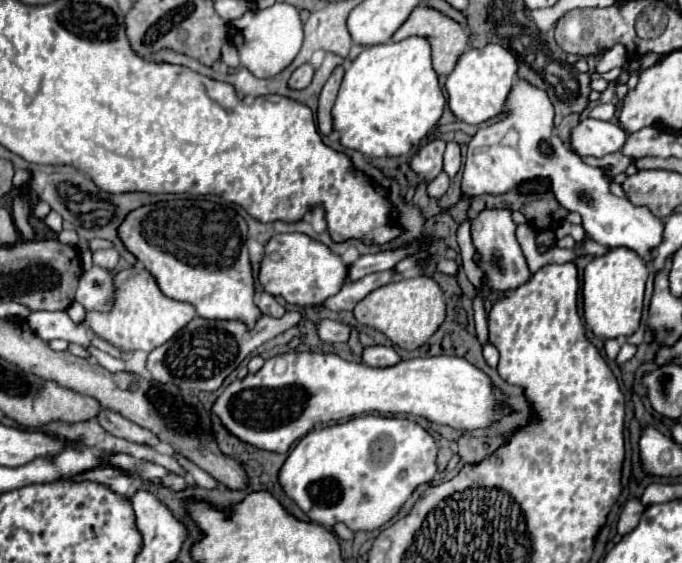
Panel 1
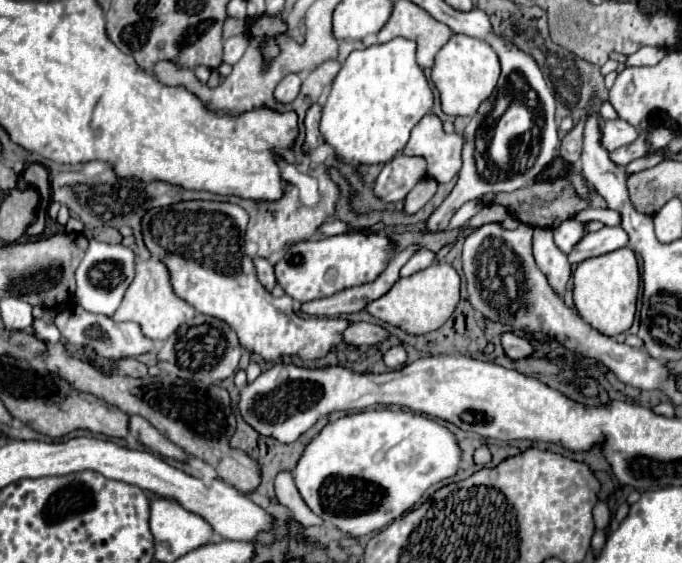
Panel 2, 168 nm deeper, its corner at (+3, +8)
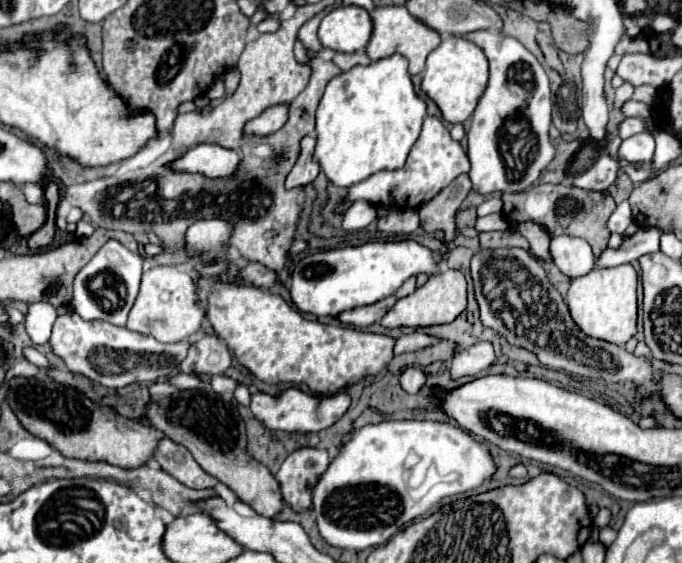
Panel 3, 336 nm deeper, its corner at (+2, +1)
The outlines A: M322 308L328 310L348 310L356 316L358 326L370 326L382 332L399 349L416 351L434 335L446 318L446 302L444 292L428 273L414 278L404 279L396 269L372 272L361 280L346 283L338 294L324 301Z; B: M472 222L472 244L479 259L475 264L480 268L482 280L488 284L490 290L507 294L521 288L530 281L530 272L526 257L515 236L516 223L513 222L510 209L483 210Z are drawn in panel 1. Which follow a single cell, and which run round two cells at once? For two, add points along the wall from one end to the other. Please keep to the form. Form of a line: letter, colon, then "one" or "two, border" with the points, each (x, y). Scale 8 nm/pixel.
A: two, border (403, 279), (386, 283), (370, 291), (351, 312)
B: one

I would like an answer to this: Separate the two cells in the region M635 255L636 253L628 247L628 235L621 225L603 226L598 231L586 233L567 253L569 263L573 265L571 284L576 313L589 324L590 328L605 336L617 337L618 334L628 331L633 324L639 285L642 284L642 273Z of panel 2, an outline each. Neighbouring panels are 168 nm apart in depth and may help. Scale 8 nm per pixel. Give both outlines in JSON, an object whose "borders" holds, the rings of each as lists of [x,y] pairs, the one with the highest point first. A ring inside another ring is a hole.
{"borders":[[[[621,225],[603,226],[598,231],[582,236],[581,240],[567,253],[567,258],[571,265],[576,266],[587,258],[602,256],[624,246],[628,246],[628,235]]],[[[624,246],[573,266],[571,284],[576,313],[590,328],[605,336],[617,337],[633,324],[639,285],[642,284],[642,273],[635,255],[631,248]]]]}

